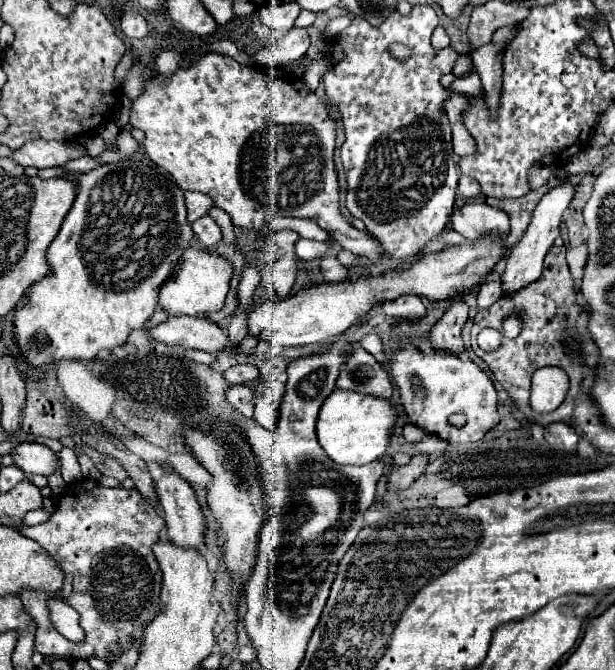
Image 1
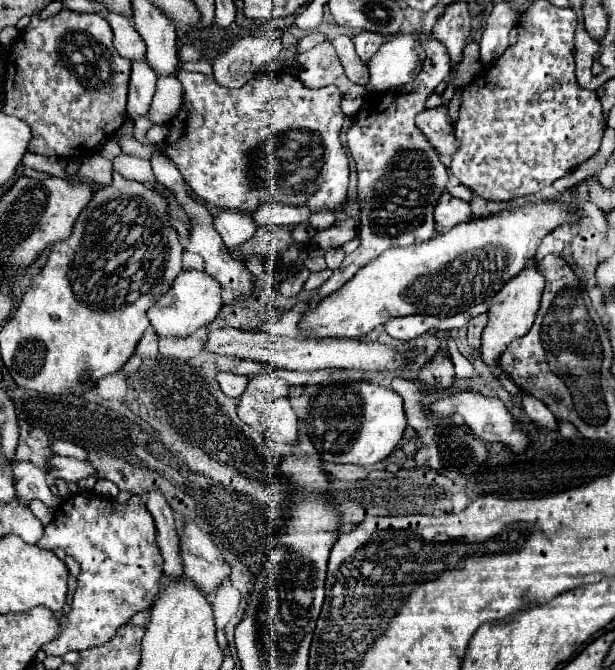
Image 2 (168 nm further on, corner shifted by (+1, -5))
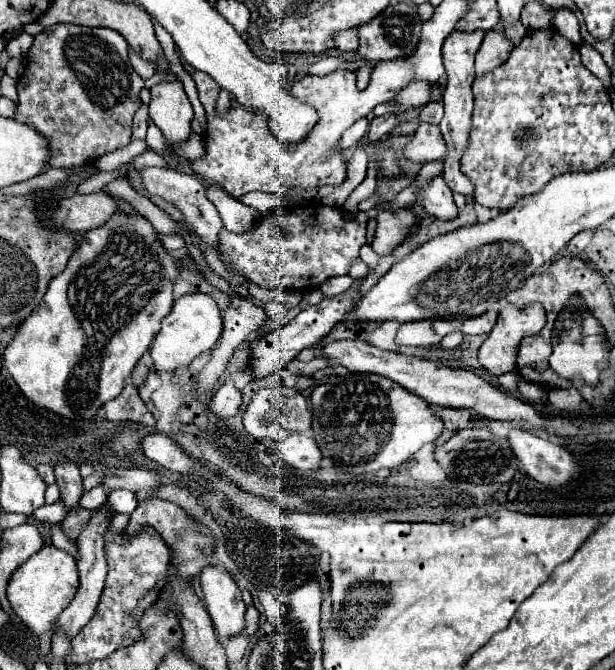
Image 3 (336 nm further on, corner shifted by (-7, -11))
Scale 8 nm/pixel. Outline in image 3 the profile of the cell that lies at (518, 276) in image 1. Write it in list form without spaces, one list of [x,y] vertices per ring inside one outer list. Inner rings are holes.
[[[508,303],[498,313],[498,321],[496,321],[494,329],[490,331],[488,339],[482,343],[482,347],[478,351],[480,365],[484,369],[488,369],[492,375],[504,375],[508,371],[514,371],[516,369],[516,353],[518,353],[518,345],[520,345],[522,337],[538,333],[544,325],[546,325],[546,315],[544,315],[544,307],[540,303],[530,303],[526,307],[516,307],[516,305]]]

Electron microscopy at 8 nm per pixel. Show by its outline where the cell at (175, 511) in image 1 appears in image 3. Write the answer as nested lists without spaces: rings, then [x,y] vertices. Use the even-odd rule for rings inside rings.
[[[208,565],[202,569],[198,583],[202,589],[202,601],[214,621],[214,627],[226,637],[240,633],[244,627],[246,605],[234,579],[220,567]]]

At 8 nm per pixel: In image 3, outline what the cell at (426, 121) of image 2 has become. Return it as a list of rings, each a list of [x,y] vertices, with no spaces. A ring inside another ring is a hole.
[[[420,123],[414,139],[406,145],[404,157],[410,161],[438,161],[446,155],[446,141],[442,139],[440,127],[432,123]]]

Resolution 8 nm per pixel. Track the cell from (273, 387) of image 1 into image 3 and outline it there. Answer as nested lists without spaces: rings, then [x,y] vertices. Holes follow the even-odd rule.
[[[292,431],[280,443],[280,457],[296,469],[318,469],[318,461],[322,457],[322,453],[318,451],[312,437]]]

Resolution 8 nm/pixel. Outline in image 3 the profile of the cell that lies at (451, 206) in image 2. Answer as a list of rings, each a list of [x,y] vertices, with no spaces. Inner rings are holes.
[[[438,177],[428,189],[422,191],[422,205],[434,219],[452,221],[458,217],[458,207],[452,199],[452,189],[442,177]]]

